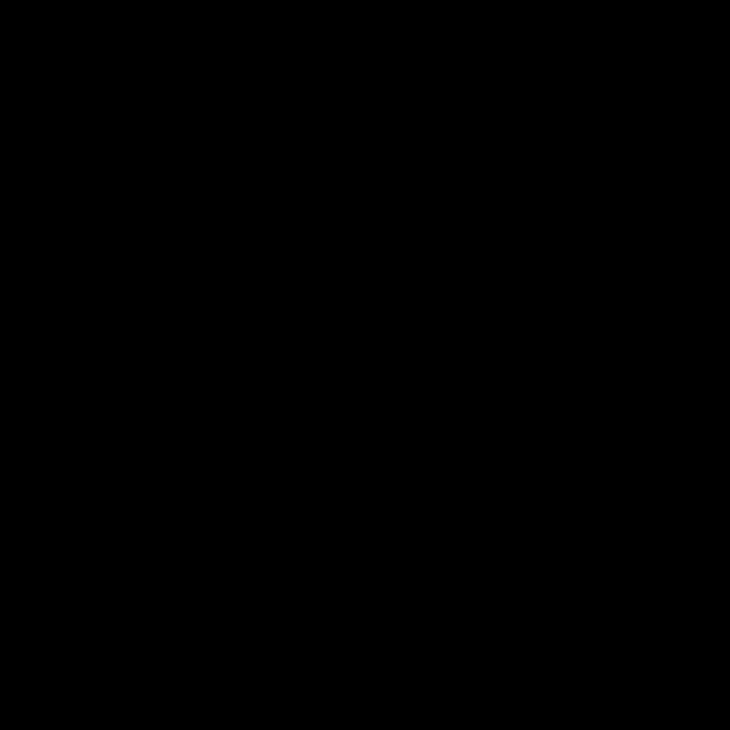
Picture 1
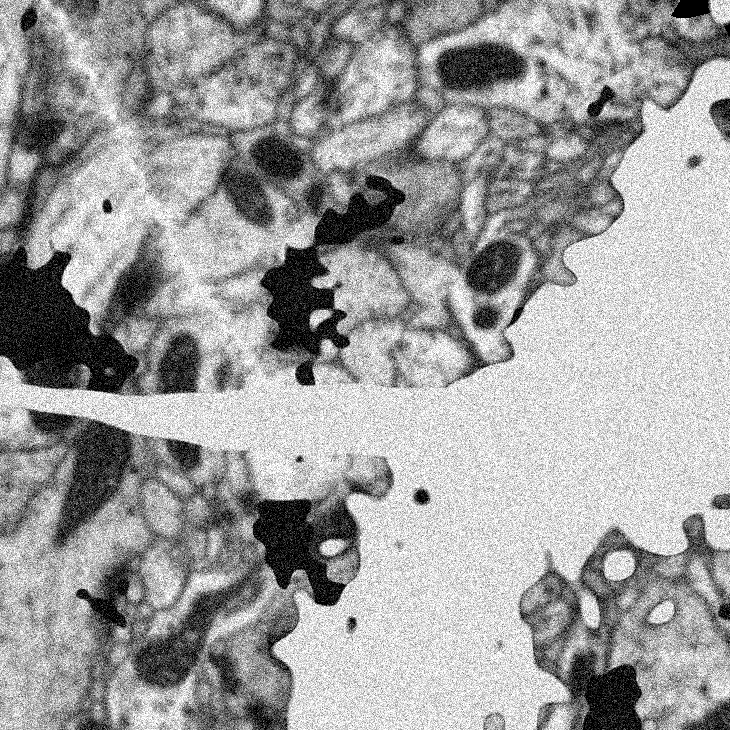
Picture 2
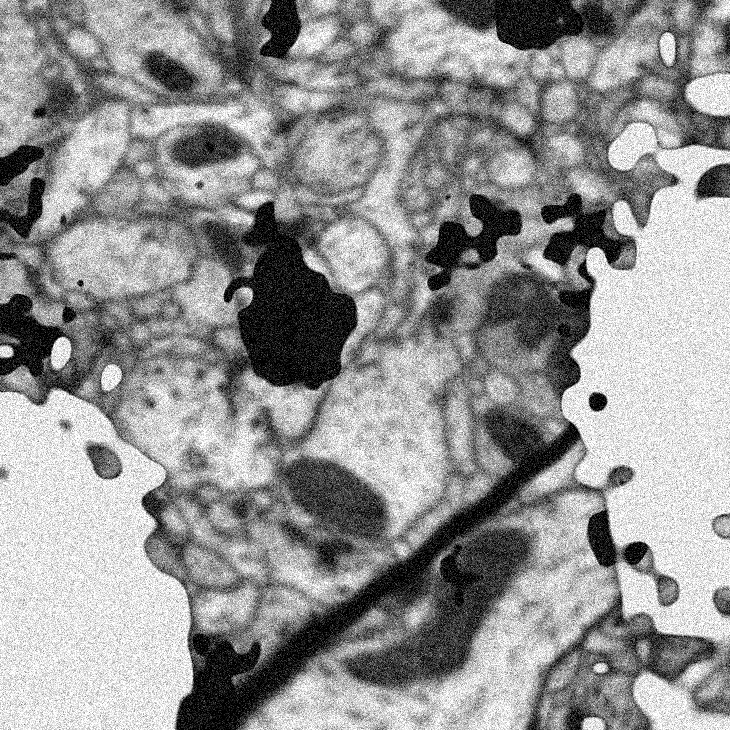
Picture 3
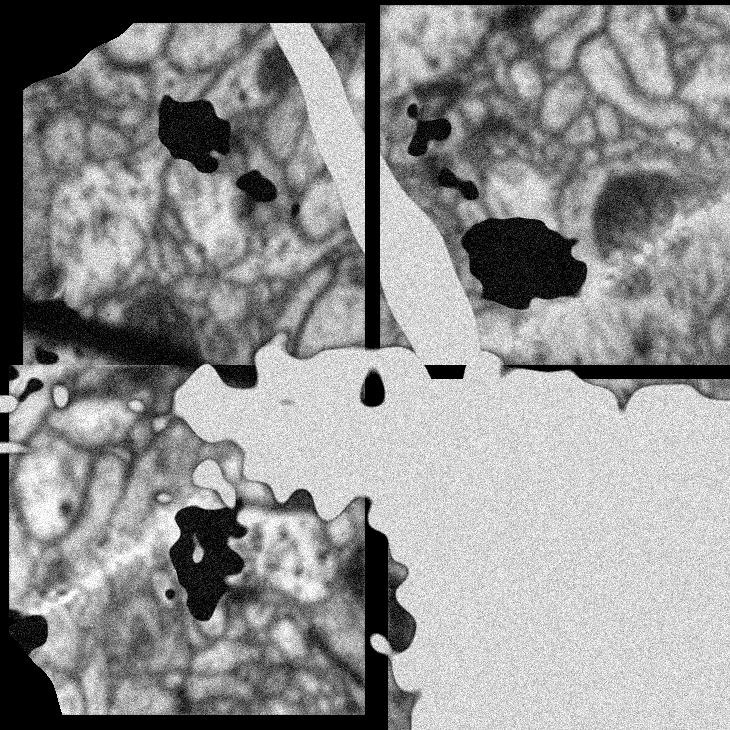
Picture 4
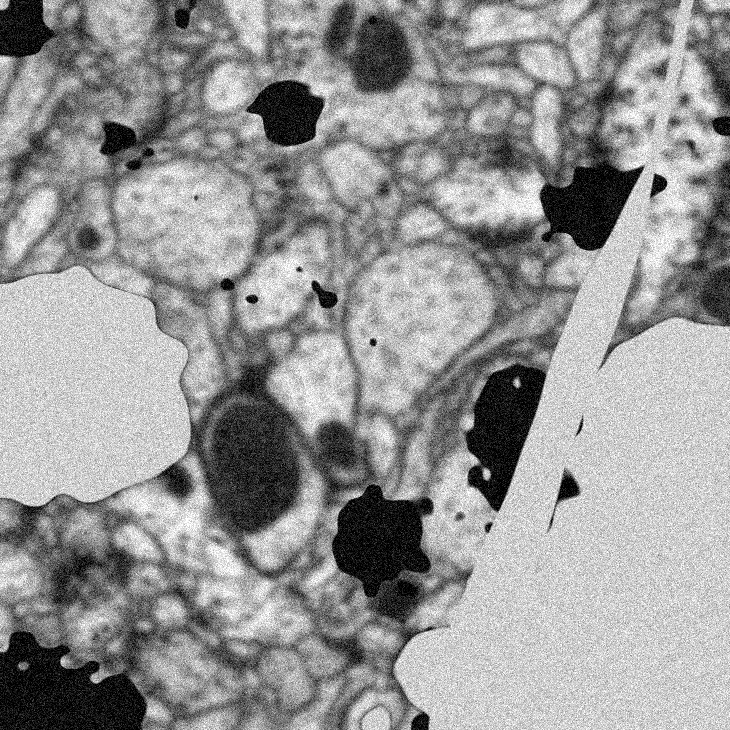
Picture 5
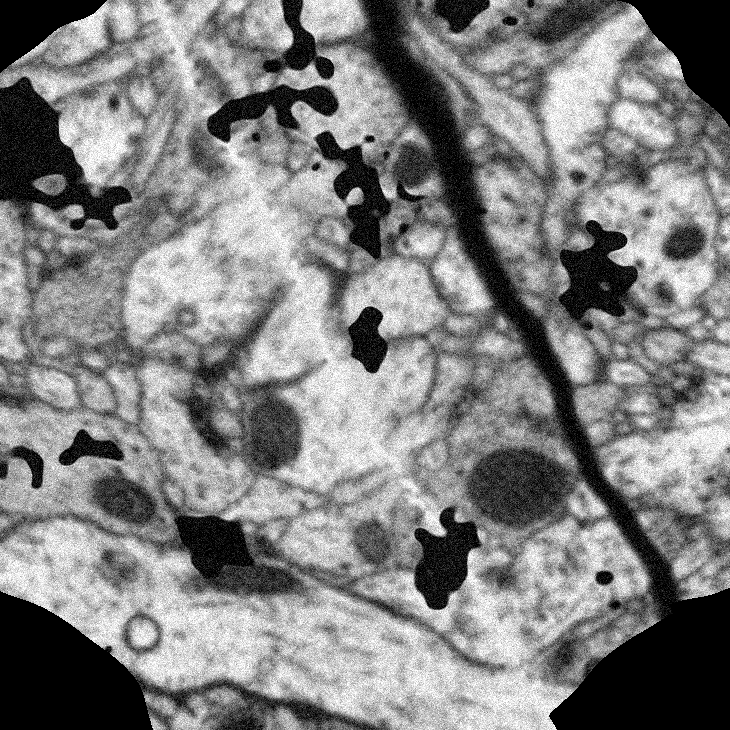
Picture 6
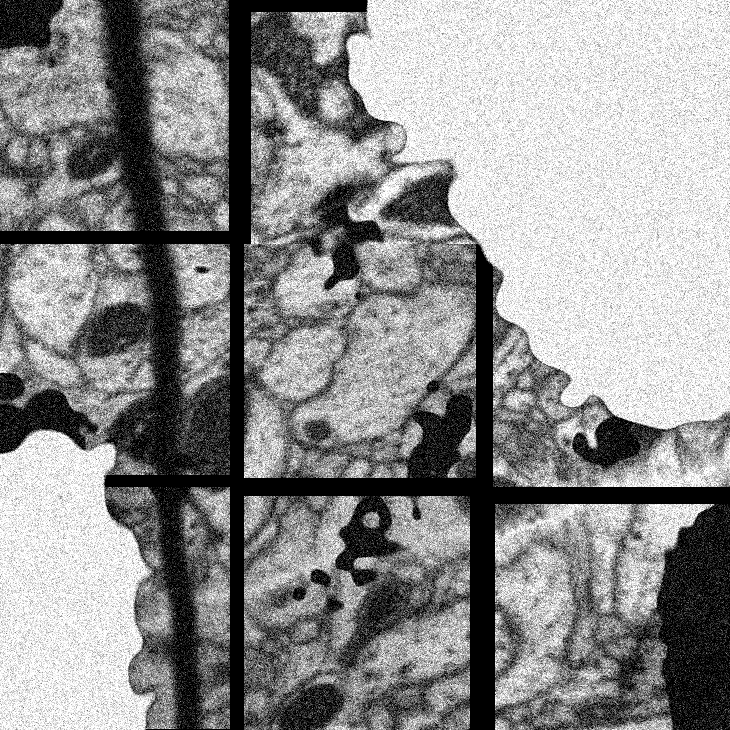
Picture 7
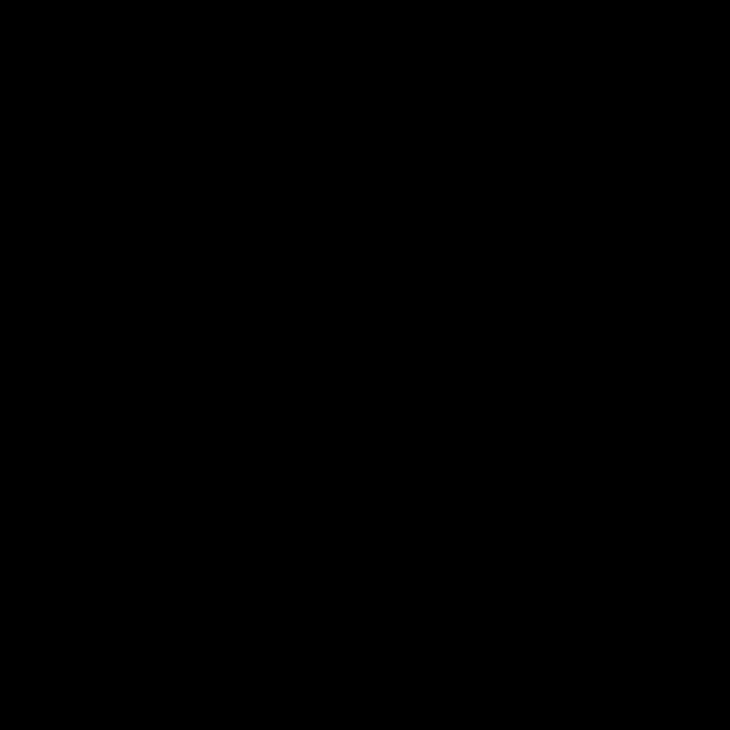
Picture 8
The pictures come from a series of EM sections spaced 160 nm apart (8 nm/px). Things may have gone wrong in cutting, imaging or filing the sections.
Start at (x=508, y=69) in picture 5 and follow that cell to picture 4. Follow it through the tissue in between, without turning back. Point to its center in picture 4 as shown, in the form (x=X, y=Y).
(x=523, y=206)

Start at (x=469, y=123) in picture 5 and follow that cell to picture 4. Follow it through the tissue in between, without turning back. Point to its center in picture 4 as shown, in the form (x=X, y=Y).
(x=565, y=97)

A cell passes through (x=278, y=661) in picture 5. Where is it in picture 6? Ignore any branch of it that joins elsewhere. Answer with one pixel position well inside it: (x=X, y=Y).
(x=99, y=401)

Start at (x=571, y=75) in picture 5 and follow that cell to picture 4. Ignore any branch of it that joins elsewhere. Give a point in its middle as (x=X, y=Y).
(x=599, y=65)

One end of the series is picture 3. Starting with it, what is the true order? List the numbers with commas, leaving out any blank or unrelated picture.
3, 6, 2, 7, 4, 5

